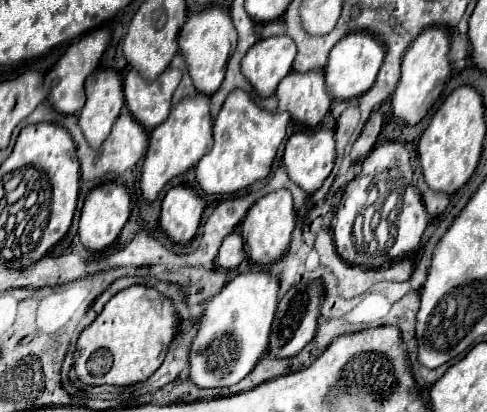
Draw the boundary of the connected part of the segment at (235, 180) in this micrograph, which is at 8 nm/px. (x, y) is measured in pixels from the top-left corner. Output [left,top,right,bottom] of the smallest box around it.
[196,90,290,194]

